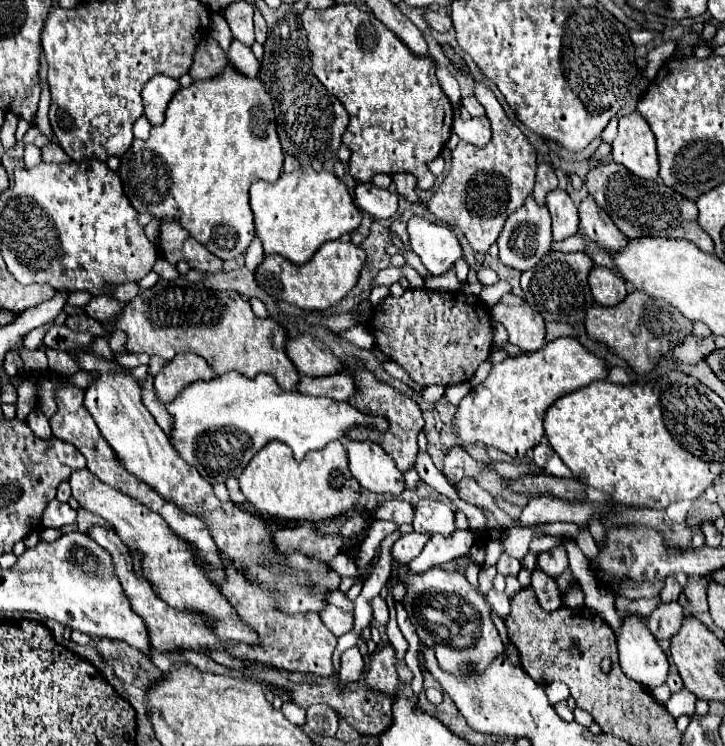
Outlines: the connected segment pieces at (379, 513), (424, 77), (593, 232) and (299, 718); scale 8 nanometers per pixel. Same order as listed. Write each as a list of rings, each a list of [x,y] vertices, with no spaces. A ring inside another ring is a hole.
[[[388,499],[384,503],[380,503],[372,515],[376,515],[376,519],[388,519],[394,521],[396,525],[404,525],[404,523],[412,523],[412,515],[414,509],[410,503],[400,501],[400,499]]]
[[[350,3],[332,5],[322,11],[306,7],[300,13],[300,21],[308,39],[306,45],[312,59],[310,65],[312,75],[334,97],[340,99],[340,103],[346,107],[350,115],[348,129],[342,135],[342,143],[346,143],[352,151],[348,161],[350,175],[356,181],[368,183],[376,173],[394,175],[406,171],[418,179],[420,189],[430,189],[436,177],[430,173],[428,163],[442,153],[444,143],[452,133],[454,119],[452,105],[444,91],[440,89],[438,79],[434,75],[436,61],[432,57],[416,59],[416,55],[412,55],[408,47],[404,47],[404,43],[400,43],[400,39],[396,39],[396,35],[392,35],[392,31],[388,31],[388,27],[384,27],[384,23],[380,23],[372,15],[372,11],[358,9],[356,5]]]
[[[590,195],[580,203],[578,213],[584,235],[598,247],[606,249],[608,253],[618,253],[628,245],[628,237],[612,223],[608,213],[602,211]]]
[[[282,703],[282,713],[284,713],[284,717],[286,717],[290,723],[294,723],[294,725],[298,725],[298,727],[306,723],[306,711],[300,709],[300,707],[296,707],[294,703]]]

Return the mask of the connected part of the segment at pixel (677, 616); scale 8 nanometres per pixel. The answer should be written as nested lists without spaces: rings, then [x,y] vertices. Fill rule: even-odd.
[[[672,601],[672,603],[660,603],[650,615],[644,617],[644,623],[652,631],[656,641],[662,641],[670,639],[680,629],[682,617],[684,609],[680,607],[680,603]]]

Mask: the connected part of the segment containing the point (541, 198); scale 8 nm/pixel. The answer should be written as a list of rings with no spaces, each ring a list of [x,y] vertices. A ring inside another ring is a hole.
[[[540,163],[538,171],[536,171],[536,185],[534,185],[534,193],[532,197],[536,199],[536,203],[546,203],[546,193],[552,191],[558,185],[556,173],[548,163]]]

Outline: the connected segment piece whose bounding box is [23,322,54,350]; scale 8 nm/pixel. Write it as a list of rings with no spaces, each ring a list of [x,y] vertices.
[[[52,322],[47,323],[43,326],[40,326],[36,329],[33,329],[30,331],[25,337],[24,337],[24,347],[27,350],[35,350],[38,349],[39,346],[43,343],[43,339],[48,332],[48,330],[53,326],[54,324]]]

